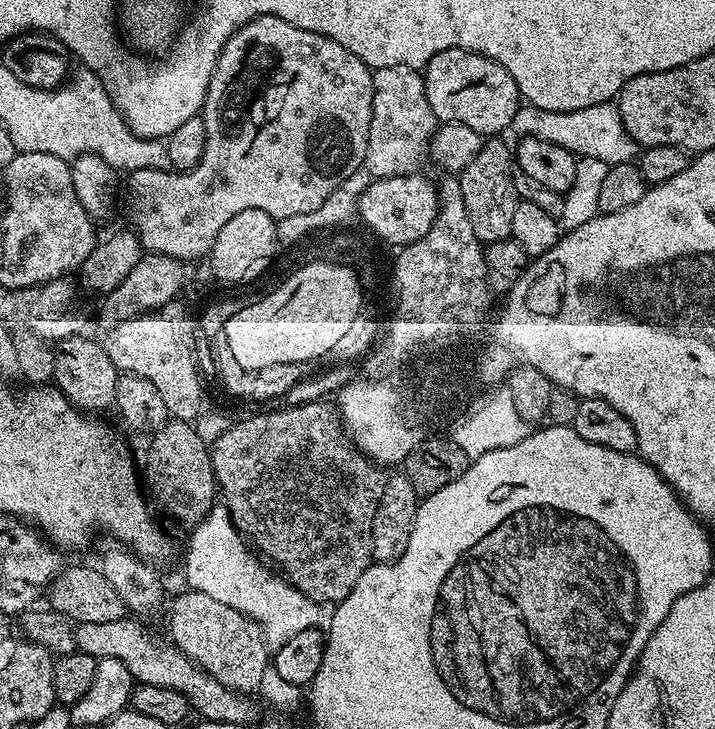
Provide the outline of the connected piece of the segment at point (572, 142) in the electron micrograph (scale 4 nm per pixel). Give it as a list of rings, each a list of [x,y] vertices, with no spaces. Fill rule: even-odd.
[[[607,100],[594,106],[586,106],[582,110],[574,110],[573,112],[551,112],[541,108],[521,106],[514,114],[511,131],[513,133],[517,132],[517,137],[520,138],[533,136],[534,138],[542,138],[546,142],[554,142],[566,150],[579,154],[581,157],[589,156],[590,158],[601,159],[602,162],[609,166],[627,164],[635,161],[638,156],[638,145],[632,139],[632,135],[625,130],[624,123],[620,117],[620,109],[612,100]]]

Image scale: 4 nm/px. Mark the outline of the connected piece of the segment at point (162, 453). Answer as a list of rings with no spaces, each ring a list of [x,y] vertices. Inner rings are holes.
[[[171,418],[161,428],[151,433],[150,440],[152,445],[148,448],[148,480],[156,490],[161,506],[180,524],[189,524],[189,526],[201,524],[218,496],[209,441],[200,435],[195,423]]]

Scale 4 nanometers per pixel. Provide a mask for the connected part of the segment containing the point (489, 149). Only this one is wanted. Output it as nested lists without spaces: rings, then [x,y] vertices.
[[[500,138],[485,139],[474,154],[474,162],[466,166],[458,176],[462,190],[462,202],[466,202],[466,214],[474,226],[474,234],[481,242],[509,239],[514,226],[514,210],[521,200],[514,179],[514,152]]]

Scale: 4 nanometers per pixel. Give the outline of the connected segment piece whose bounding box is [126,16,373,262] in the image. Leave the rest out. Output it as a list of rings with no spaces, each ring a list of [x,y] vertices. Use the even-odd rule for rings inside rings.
[[[259,16],[257,20],[251,20],[242,25],[228,39],[226,46],[222,46],[222,55],[218,58],[218,62],[214,66],[214,74],[210,78],[210,86],[204,99],[202,115],[208,122],[213,122],[212,120],[219,118],[220,107],[223,106],[224,99],[228,96],[228,83],[231,80],[265,82],[264,89],[261,90],[260,96],[253,98],[252,109],[245,114],[240,129],[233,136],[224,136],[216,134],[216,132],[209,133],[206,150],[202,154],[198,166],[187,171],[136,170],[127,175],[126,208],[131,222],[129,225],[136,233],[143,249],[155,255],[170,256],[181,262],[189,262],[188,260],[196,260],[202,256],[207,257],[214,246],[214,238],[218,238],[218,230],[222,230],[222,226],[226,226],[226,222],[230,222],[230,218],[234,218],[234,214],[242,214],[242,210],[257,208],[270,214],[277,221],[290,218],[291,215],[316,212],[330,198],[334,190],[350,178],[350,174],[354,174],[355,171],[364,167],[368,139],[370,138],[370,118],[372,117],[372,74],[373,69],[360,61],[346,46],[338,46],[338,42],[334,42],[317,32],[302,30],[298,26],[290,26],[290,22],[277,16]]]

